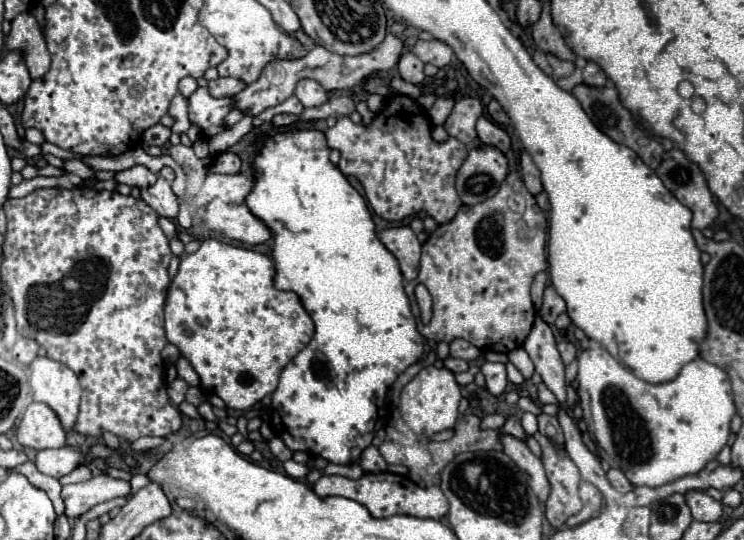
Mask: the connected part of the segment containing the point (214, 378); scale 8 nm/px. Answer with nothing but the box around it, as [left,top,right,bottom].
[165,239,313,411]

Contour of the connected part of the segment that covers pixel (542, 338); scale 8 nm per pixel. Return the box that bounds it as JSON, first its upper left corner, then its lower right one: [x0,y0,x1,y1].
[523,315,565,403]

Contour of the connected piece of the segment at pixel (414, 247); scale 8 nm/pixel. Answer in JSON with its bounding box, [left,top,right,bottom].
[381,227,421,281]

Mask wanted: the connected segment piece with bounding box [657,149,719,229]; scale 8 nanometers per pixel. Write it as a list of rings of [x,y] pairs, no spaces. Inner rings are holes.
[[[671,149],[665,153],[661,165],[657,167],[657,177],[663,185],[667,185],[679,203],[685,205],[687,201],[685,207],[693,213],[691,225],[695,229],[705,229],[717,219],[719,209],[707,187],[703,171],[699,165],[689,161],[681,149]]]

